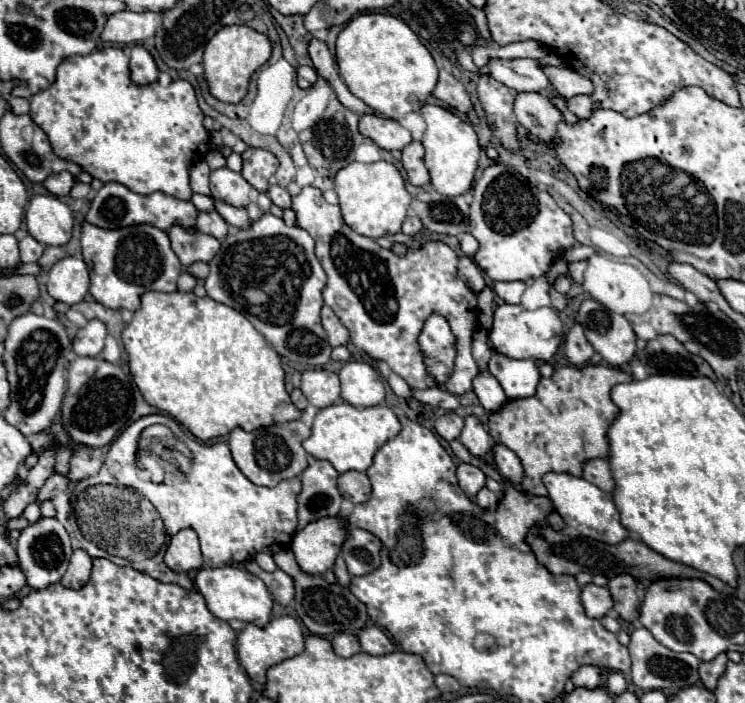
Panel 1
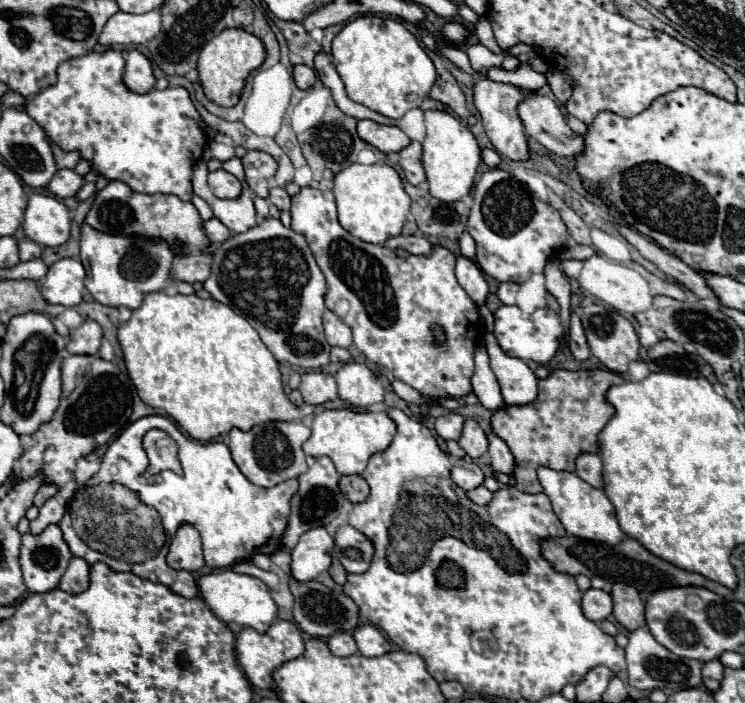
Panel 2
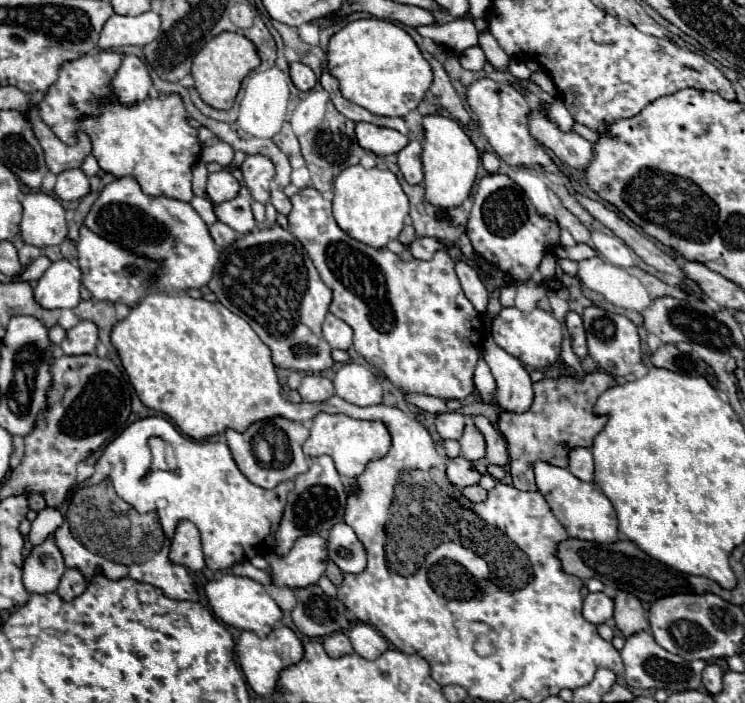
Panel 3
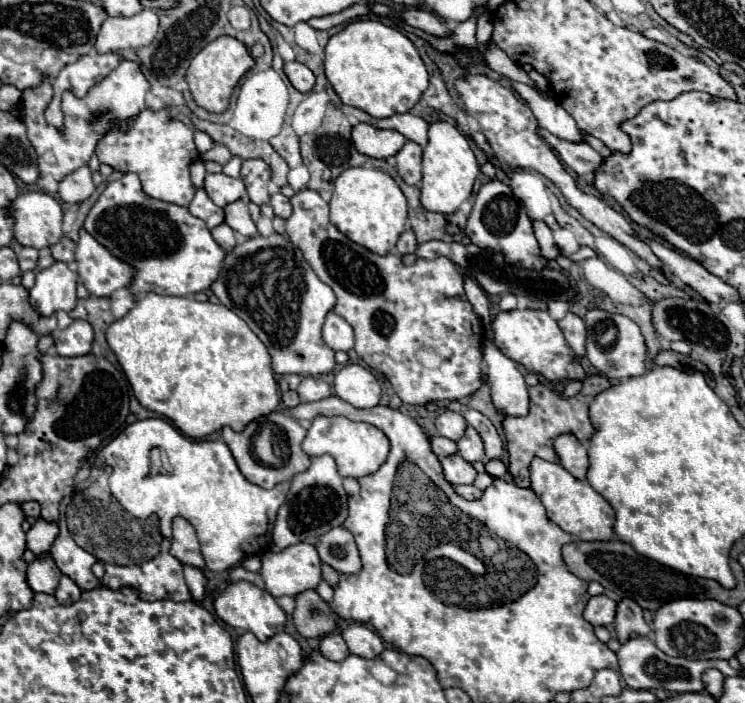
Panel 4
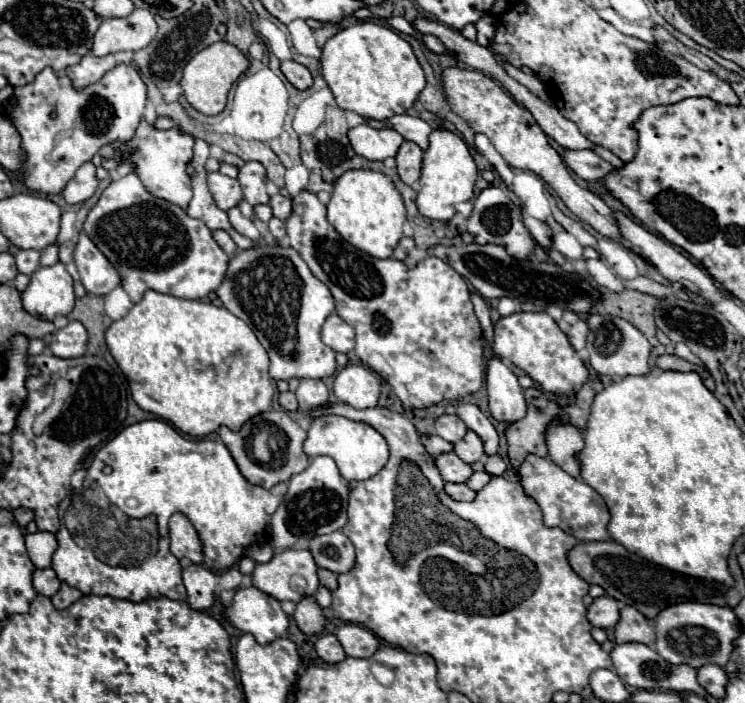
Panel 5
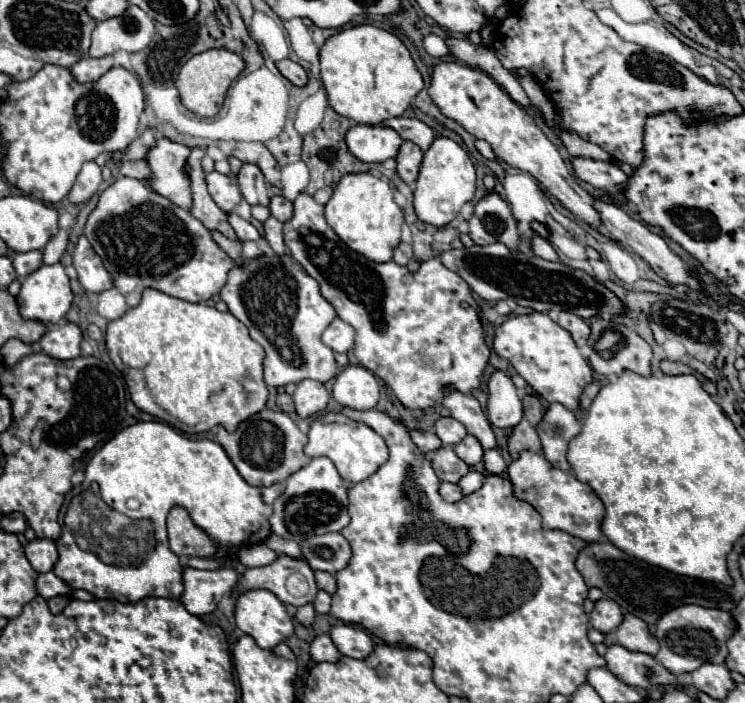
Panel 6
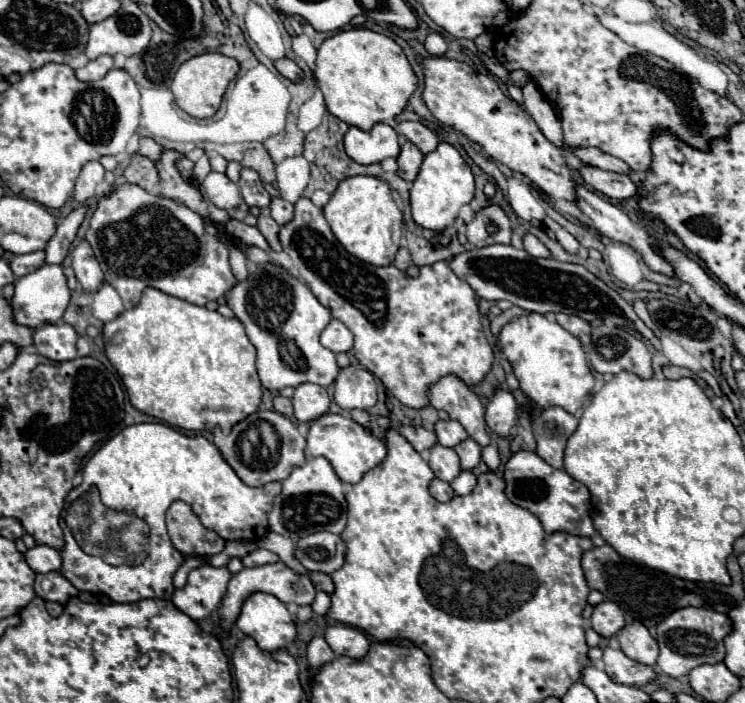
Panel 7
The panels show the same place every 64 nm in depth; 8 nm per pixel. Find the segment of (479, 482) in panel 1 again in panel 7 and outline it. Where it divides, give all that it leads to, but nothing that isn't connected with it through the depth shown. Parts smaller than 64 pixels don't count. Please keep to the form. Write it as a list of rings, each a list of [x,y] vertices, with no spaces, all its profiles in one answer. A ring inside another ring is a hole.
[[[436,444],[432,450],[430,450],[430,460],[428,460],[432,472],[436,474],[438,480],[446,480],[446,482],[452,482],[460,472],[460,458],[456,456],[454,448],[446,448],[446,446],[440,446]]]

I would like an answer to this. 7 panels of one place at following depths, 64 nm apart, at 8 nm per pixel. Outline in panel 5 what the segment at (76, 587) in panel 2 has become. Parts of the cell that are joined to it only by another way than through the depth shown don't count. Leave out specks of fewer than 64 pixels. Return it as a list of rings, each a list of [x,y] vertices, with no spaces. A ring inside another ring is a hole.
[[[62,582],[60,586],[60,592],[56,592],[56,596],[52,596],[52,604],[58,608],[58,610],[64,610],[68,606],[72,606],[76,600],[82,598],[82,592],[78,588],[72,588],[68,584]]]

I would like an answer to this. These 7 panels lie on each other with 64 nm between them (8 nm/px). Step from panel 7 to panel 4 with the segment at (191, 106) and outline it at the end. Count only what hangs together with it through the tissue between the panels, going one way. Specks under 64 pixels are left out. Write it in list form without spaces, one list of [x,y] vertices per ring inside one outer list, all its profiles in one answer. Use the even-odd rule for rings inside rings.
[[[220,36],[216,40],[212,40],[212,44],[204,46],[190,62],[190,68],[186,72],[188,78],[188,86],[190,92],[194,96],[194,100],[206,108],[208,112],[226,112],[230,106],[230,96],[236,88],[236,84],[240,82],[240,78],[252,70],[256,64],[256,60],[252,58],[250,50],[240,44],[240,40],[232,38],[232,36]]]

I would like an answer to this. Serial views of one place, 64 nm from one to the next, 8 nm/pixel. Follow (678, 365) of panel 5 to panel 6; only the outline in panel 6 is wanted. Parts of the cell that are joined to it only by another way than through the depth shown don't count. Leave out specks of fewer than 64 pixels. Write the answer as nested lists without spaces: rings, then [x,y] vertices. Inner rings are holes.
[[[662,360],[660,370],[664,374],[696,374],[696,370],[692,366],[682,364],[682,362],[672,362],[672,360]]]

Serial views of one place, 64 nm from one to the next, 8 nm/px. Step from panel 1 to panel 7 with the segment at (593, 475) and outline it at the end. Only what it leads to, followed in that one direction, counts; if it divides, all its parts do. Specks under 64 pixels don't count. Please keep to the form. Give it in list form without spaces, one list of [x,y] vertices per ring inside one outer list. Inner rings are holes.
[[[546,408],[532,420],[534,436],[538,442],[538,456],[554,468],[564,468],[564,448],[566,440],[578,428],[578,416],[566,412],[564,408]]]

